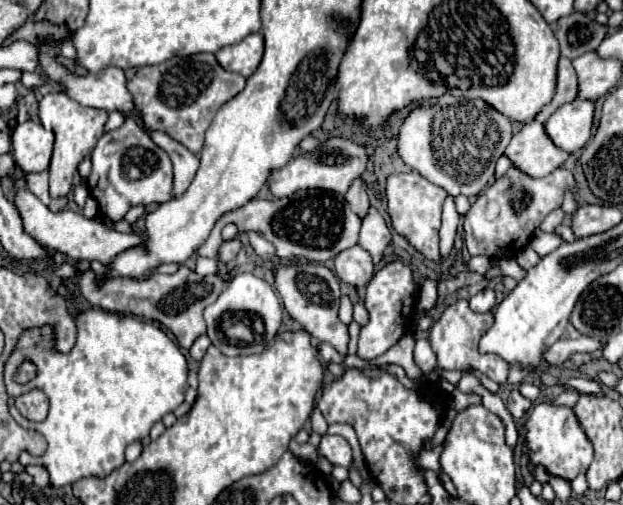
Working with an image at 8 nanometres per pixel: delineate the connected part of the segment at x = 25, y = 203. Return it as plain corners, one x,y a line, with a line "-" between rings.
18,181
18,191
16,191
16,209
24,221
24,231
32,235
36,241
40,241
46,249
66,253
74,261
100,261
100,263
110,263
114,261
116,255
130,247
140,247
144,245
144,239
134,235
134,233
118,233
116,229
108,227
106,223
98,219
86,219
82,213
64,209
58,213
52,213
36,195
32,195
26,187
26,181

